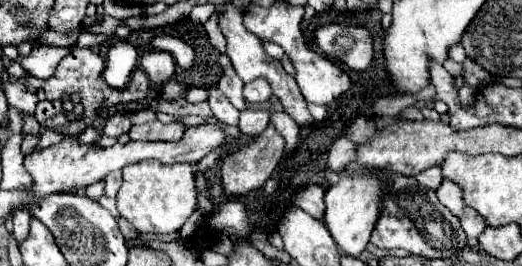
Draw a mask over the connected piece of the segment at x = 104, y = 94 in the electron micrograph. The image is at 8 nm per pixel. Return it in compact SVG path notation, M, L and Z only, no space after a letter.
M74 47L70 51L70 55L60 61L56 73L44 81L46 99L62 99L64 95L78 95L82 105L84 105L84 121L86 121L86 125L92 125L96 119L96 111L100 107L140 101L146 97L146 93L150 89L148 75L142 69L134 69L130 85L126 89L118 89L118 91L106 85L106 81L102 79L102 71L104 71L104 60L99 54L94 53L90 48Z

